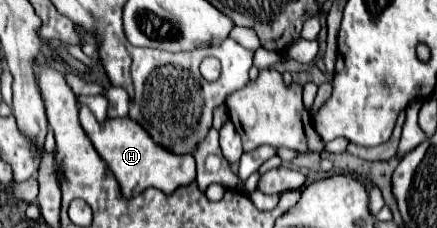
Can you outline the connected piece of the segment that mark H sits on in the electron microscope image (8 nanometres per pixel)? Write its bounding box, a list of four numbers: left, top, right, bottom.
[79,107,195,199]

